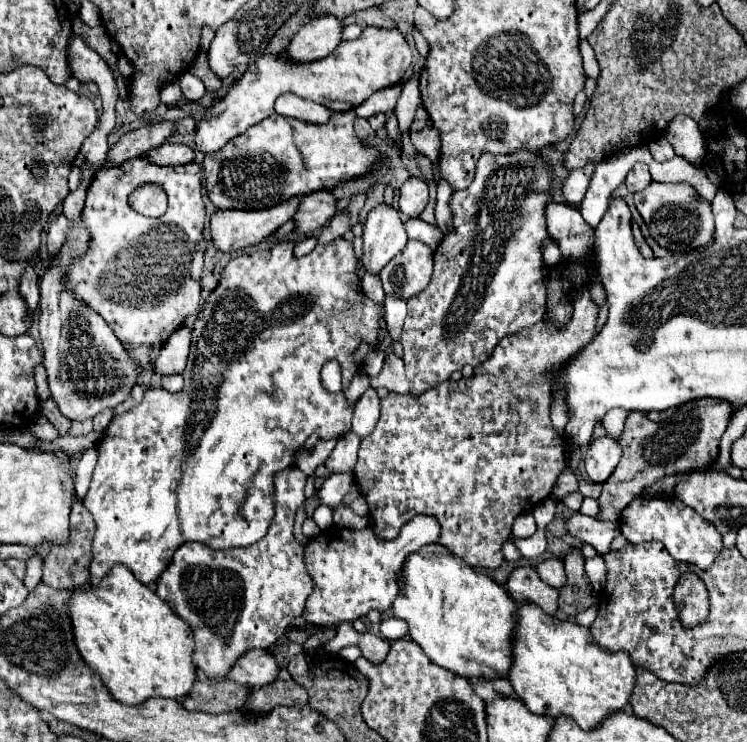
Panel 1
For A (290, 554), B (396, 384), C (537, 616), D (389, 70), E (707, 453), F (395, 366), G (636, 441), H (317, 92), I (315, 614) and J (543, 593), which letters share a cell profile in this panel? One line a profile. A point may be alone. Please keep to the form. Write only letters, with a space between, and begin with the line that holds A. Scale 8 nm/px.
A
B F
C
D H
E G
I
J

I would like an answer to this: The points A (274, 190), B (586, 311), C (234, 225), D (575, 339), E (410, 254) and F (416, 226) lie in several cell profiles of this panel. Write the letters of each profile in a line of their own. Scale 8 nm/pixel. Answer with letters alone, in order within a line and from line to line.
A
B D
C
E
F

